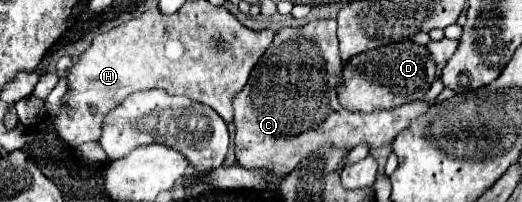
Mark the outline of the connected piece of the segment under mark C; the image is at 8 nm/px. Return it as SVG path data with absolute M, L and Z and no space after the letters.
M334 19L310 21L304 27L278 31L270 49L252 69L244 89L232 97L238 163L246 169L264 167L274 175L286 175L300 159L316 153L320 147L354 149L356 145L366 145L374 151L390 145L398 131L408 129L412 119L426 115L436 105L414 101L388 111L346 111L336 99L338 67L342 67L342 59Z

